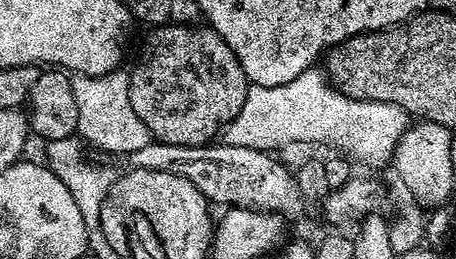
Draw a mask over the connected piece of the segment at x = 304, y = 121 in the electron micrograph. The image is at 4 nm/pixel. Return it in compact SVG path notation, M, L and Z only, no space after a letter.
M311 67L284 85L251 84L242 109L223 128L220 139L228 147L269 152L294 143L334 142L347 147L356 161L381 168L391 162L394 149L407 127L406 112L394 103L349 97L331 86L319 68Z

